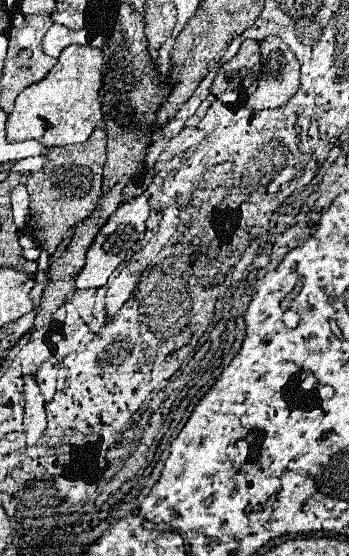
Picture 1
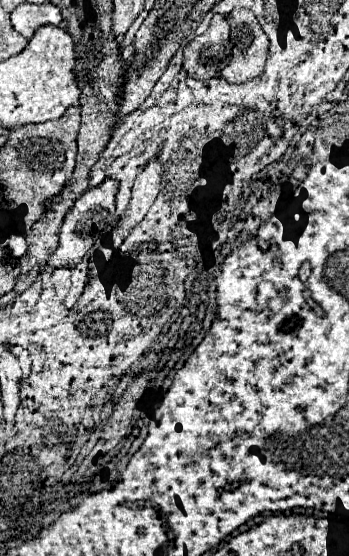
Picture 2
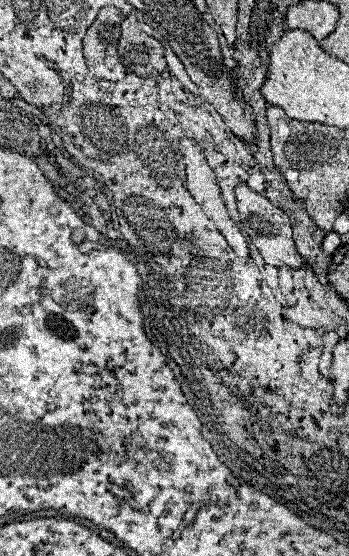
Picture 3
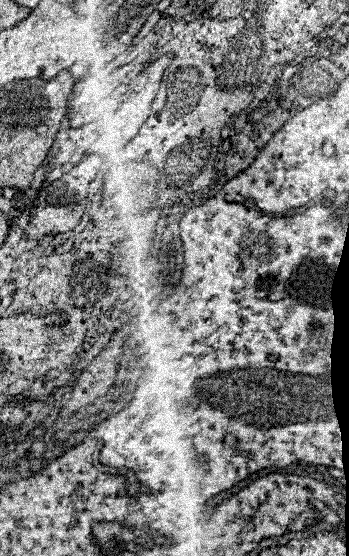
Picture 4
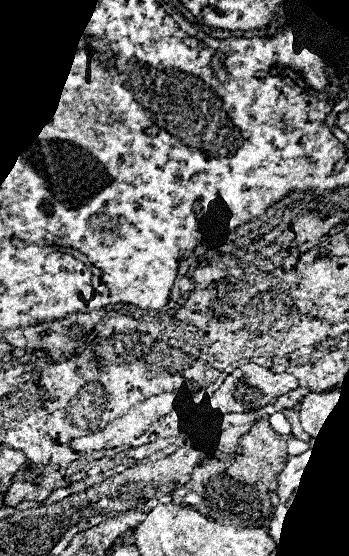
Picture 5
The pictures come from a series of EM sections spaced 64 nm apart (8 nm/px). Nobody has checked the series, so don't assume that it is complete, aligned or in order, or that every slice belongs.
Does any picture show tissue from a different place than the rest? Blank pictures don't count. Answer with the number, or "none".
none

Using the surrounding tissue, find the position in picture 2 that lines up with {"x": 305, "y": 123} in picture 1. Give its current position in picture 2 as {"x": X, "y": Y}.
{"x": 277, "y": 98}

